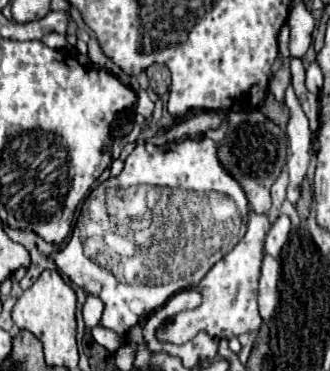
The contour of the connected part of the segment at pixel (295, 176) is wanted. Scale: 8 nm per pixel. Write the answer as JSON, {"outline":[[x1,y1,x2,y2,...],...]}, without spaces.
{"outline":[[287,89,285,95,285,105,291,111,291,119,287,125,287,137,289,137,289,151,291,151,291,159,287,163,289,167,289,187,287,187,287,197,289,201,295,205,295,201,299,199,299,183,303,181,303,175,307,173,309,167,309,149,311,149,311,131,309,131,309,121,301,109,301,105,297,103,297,97,293,93,293,89]]}

